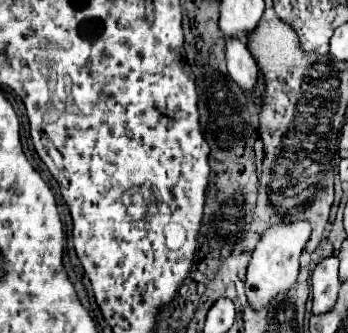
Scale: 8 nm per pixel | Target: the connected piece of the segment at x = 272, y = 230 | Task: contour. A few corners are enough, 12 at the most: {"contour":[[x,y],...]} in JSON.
{"contour":[[306,220],[262,232],[246,272],[254,308],[294,286]]}

